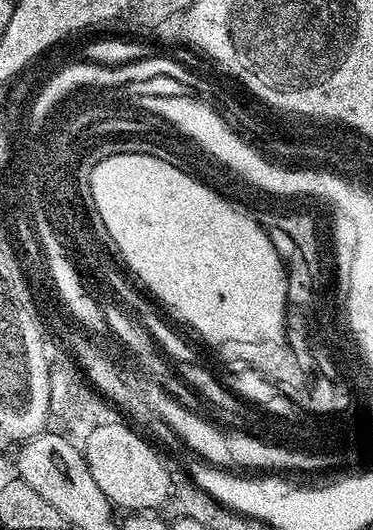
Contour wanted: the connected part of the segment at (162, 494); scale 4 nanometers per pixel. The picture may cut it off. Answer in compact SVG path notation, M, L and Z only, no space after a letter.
M112 421L94 432L82 442L84 459L90 468L90 476L98 483L98 488L106 492L113 507L120 506L124 512L156 512L167 503L173 493L172 478L164 467L162 459L156 455L157 447L139 438L126 423Z

